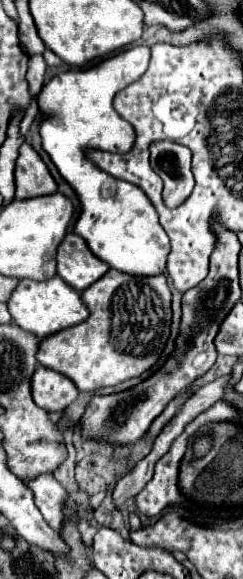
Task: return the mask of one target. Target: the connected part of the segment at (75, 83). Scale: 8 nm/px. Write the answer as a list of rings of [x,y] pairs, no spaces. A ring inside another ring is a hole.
[[[134,45],[90,69],[64,71],[38,93],[40,115],[46,117],[40,125],[42,147],[58,167],[60,175],[78,193],[82,211],[74,231],[88,243],[90,251],[130,275],[162,275],[170,253],[170,239],[158,221],[158,213],[146,193],[134,183],[126,183],[102,171],[88,157],[88,149],[106,152],[128,152],[136,133],[112,107],[116,91],[138,81],[150,63],[150,47]]]

